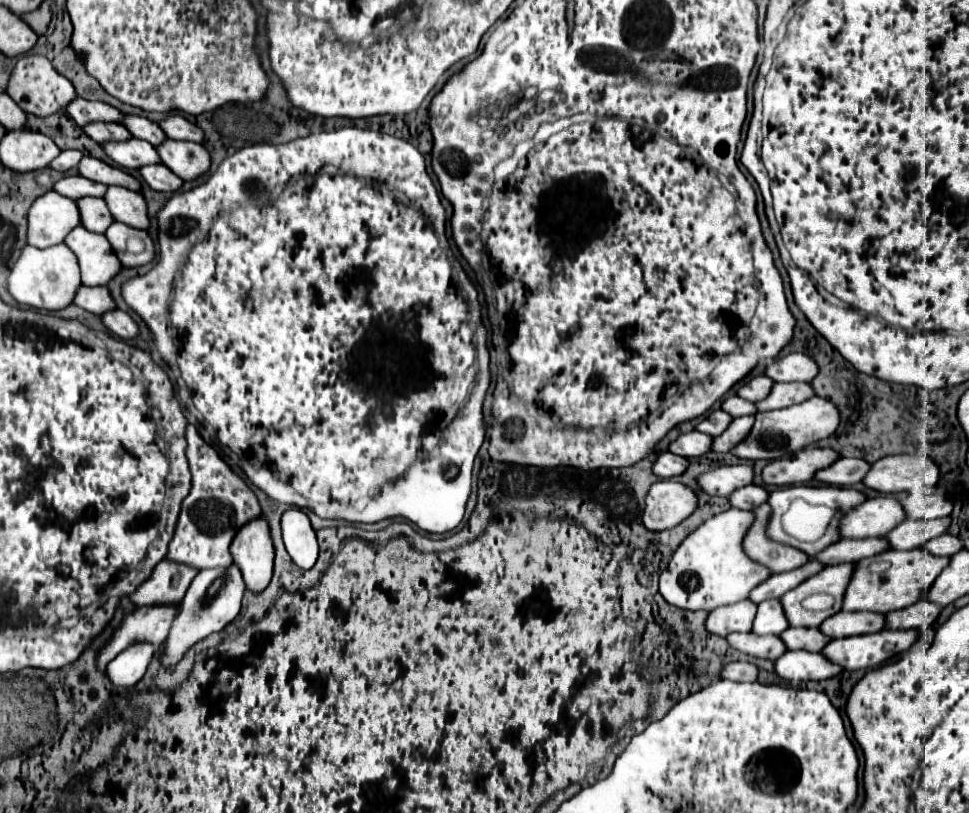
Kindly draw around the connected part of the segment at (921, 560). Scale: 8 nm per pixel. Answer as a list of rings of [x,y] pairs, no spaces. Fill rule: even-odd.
[[[913,548],[907,552],[901,550],[885,550],[881,554],[875,554],[871,558],[863,558],[855,564],[851,582],[845,590],[845,598],[841,604],[841,610],[845,612],[879,612],[887,614],[891,610],[907,608],[921,600],[923,592],[933,584],[933,580],[941,574],[941,570],[947,566],[949,558],[931,556],[923,548]],[[871,562],[889,562],[889,568],[879,574],[871,574],[867,568]]]

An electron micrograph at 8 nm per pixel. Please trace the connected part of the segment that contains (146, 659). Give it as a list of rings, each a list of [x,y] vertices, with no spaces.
[[[151,644],[129,646],[125,652],[121,652],[115,660],[107,664],[107,678],[111,680],[113,686],[121,686],[121,688],[135,686],[143,678],[153,658],[153,652],[155,650]]]

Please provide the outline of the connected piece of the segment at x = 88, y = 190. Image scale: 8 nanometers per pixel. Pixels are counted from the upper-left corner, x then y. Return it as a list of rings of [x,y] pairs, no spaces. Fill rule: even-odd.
[[[65,176],[53,184],[53,190],[59,192],[61,196],[75,200],[81,196],[103,196],[107,188],[105,188],[105,184],[87,180],[83,176]]]

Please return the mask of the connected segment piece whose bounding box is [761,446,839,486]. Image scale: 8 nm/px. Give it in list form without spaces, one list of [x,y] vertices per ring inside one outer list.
[[[815,446],[805,448],[791,458],[779,458],[779,460],[769,462],[763,468],[761,478],[765,484],[771,484],[771,486],[803,484],[803,482],[813,480],[817,470],[827,468],[837,458],[839,454],[833,452],[831,448],[815,448]]]

